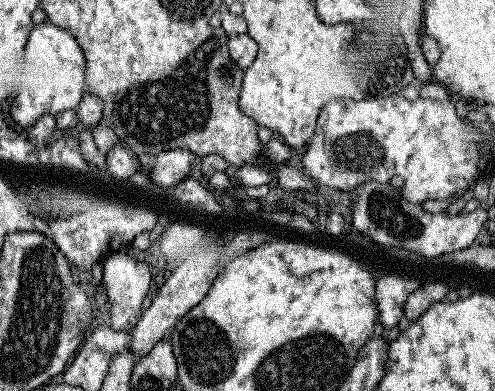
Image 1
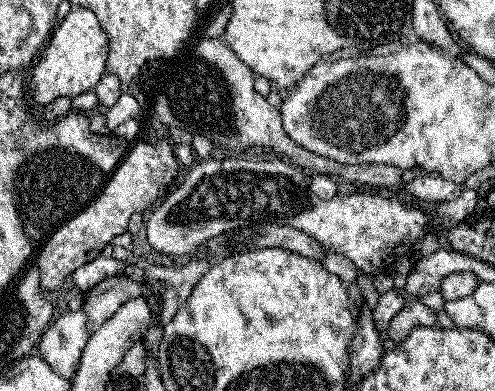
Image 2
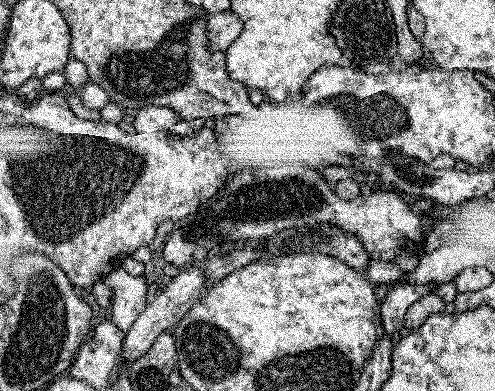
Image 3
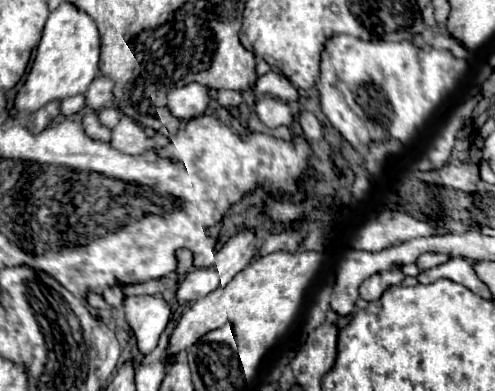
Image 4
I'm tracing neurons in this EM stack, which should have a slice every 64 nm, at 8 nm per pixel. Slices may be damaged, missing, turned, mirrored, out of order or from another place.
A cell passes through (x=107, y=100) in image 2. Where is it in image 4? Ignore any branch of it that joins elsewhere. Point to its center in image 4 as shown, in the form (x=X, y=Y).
(x=99, y=93)

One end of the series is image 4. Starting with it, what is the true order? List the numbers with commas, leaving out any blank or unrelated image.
4, 1, 3, 2

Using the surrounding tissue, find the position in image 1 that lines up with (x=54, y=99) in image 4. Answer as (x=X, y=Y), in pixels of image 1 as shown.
(x=49, y=109)

